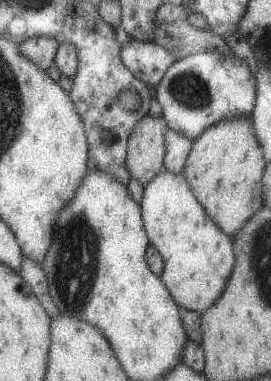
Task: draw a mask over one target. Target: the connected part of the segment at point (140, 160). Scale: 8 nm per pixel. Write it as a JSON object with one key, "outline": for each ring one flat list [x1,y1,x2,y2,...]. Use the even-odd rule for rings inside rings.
{"outline":[[162,116,141,118,129,136,127,168,143,188,164,171,165,133,167,123]]}

